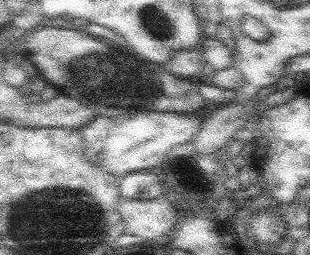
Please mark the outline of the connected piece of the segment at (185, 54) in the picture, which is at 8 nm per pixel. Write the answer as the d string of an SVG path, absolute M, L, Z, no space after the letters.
M203 38L195 49L183 49L179 53L175 53L175 57L171 57L171 61L167 61L163 68L181 79L205 78L208 66L205 51L203 51Z

